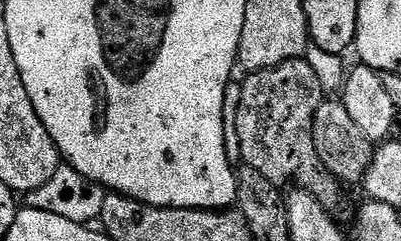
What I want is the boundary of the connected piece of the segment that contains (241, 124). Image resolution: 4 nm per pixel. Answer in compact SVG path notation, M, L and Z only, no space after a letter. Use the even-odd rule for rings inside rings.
M305 57L284 61L266 71L251 71L241 80L241 100L236 116L236 134L239 138L241 162L245 166L256 169L256 173L264 173L268 181L285 185L295 179L301 190L309 191L322 200L323 204L330 202L338 195L340 184L329 171L325 170L316 153L314 140L314 118L316 109L324 101L324 92L312 65Z

